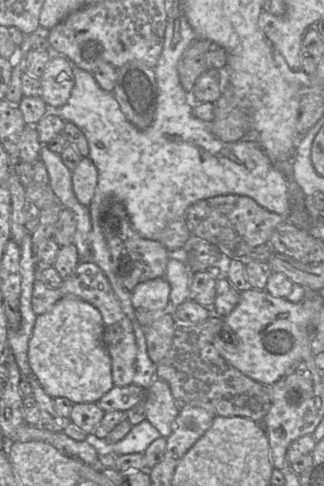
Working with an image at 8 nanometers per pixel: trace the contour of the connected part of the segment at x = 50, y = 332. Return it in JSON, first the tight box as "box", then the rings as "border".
{"box":[28,295,114,403],"border":[[[74,295],[63,297],[49,311],[37,315],[29,340],[28,362],[51,398],[64,397],[72,403],[97,403],[114,386],[102,315],[95,306]]]}

